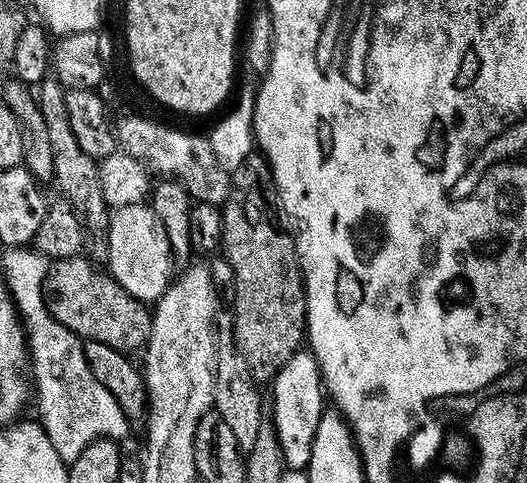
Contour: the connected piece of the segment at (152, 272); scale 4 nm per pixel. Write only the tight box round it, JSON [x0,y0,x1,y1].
[109,205,174,304]

